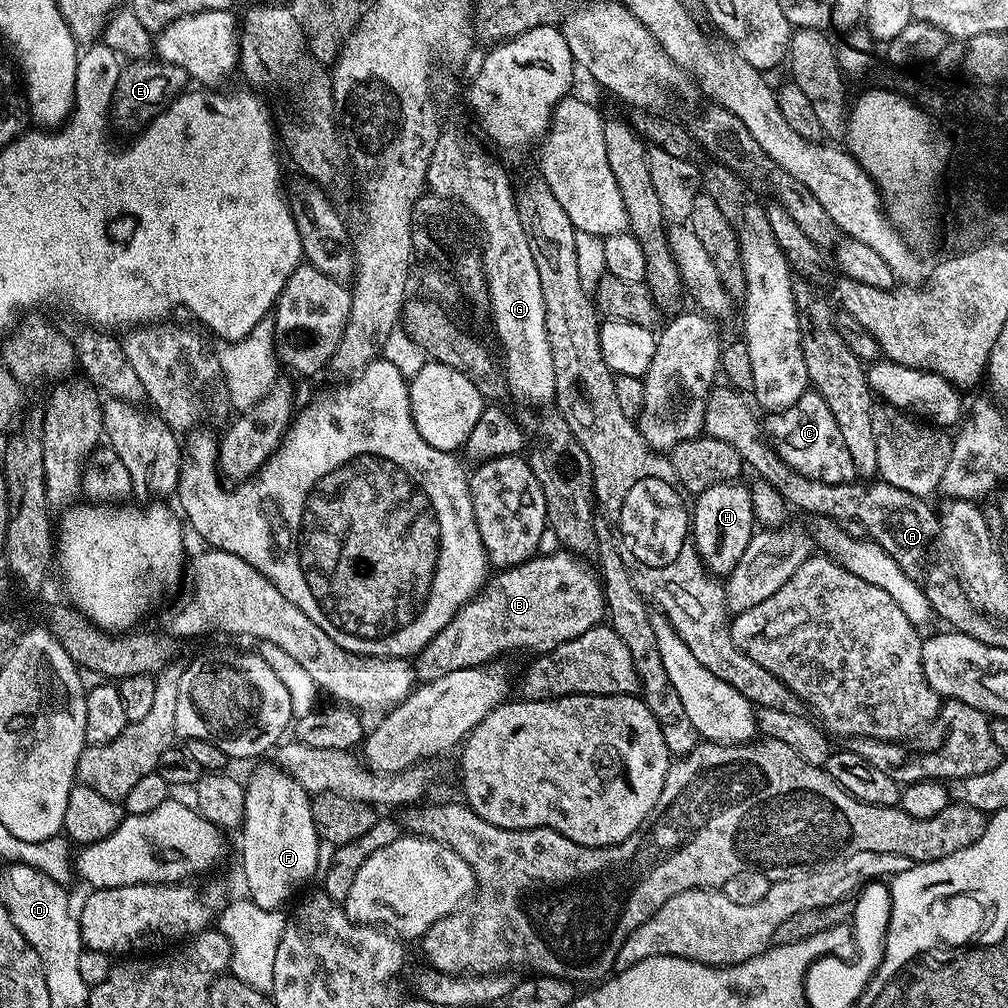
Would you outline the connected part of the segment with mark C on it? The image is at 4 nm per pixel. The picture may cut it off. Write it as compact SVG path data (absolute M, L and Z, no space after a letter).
M805 392L802 398L798 398L798 402L794 402L794 406L784 412L775 413L769 420L772 421L766 424L767 431L770 436L772 431L773 441L784 440L778 453L793 471L827 484L851 484L857 479L854 462L850 462L850 454L846 454L842 433L838 430L838 422L834 422L830 406L826 406L817 392Z

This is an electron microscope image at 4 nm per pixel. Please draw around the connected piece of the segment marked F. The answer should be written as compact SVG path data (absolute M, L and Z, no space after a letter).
M276 766L258 769L249 780L246 780L244 793L246 810L244 823L238 835L240 835L240 860L244 863L244 880L248 883L247 895L260 908L280 910L308 879L317 875L321 839L314 830L312 796L294 777Z

